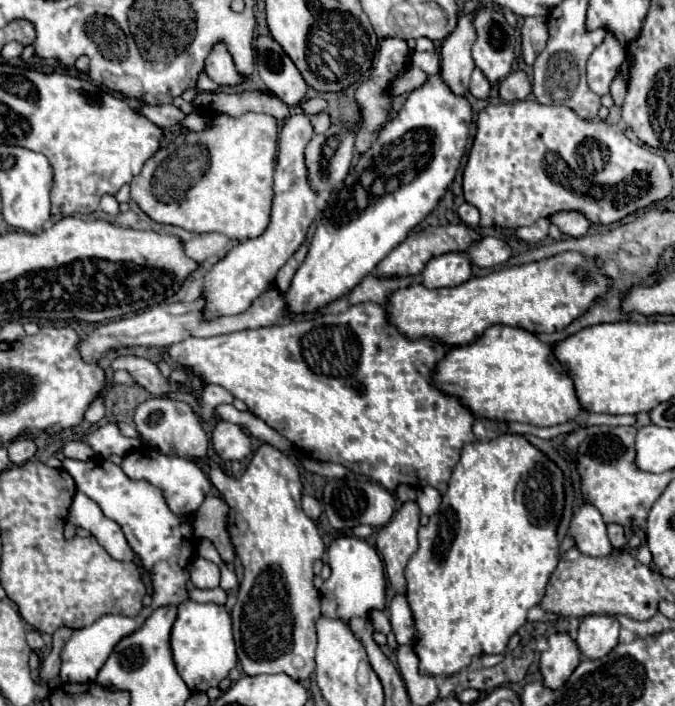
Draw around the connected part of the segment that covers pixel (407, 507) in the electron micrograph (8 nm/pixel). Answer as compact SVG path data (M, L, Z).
M409 501L377 533L377 553L383 559L387 581L391 583L395 593L405 593L403 571L409 557L417 551L417 529L419 509L417 503Z

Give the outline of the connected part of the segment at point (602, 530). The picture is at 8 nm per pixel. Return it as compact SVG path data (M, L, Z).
M583 505L573 513L567 537L571 537L575 541L575 547L589 557L605 557L613 551L607 539L607 527L603 523L603 517L593 505Z

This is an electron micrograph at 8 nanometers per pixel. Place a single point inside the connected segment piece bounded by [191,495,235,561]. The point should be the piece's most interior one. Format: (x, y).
(208, 521)

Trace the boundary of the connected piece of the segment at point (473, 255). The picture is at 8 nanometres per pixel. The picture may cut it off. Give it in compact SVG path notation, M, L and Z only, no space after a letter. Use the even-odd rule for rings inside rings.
M485 237L477 245L473 245L467 251L467 255L473 261L473 265L477 265L477 267L497 267L497 265L507 263L507 259L511 259L513 251L511 251L511 247L507 247L505 241L495 239L495 237Z

